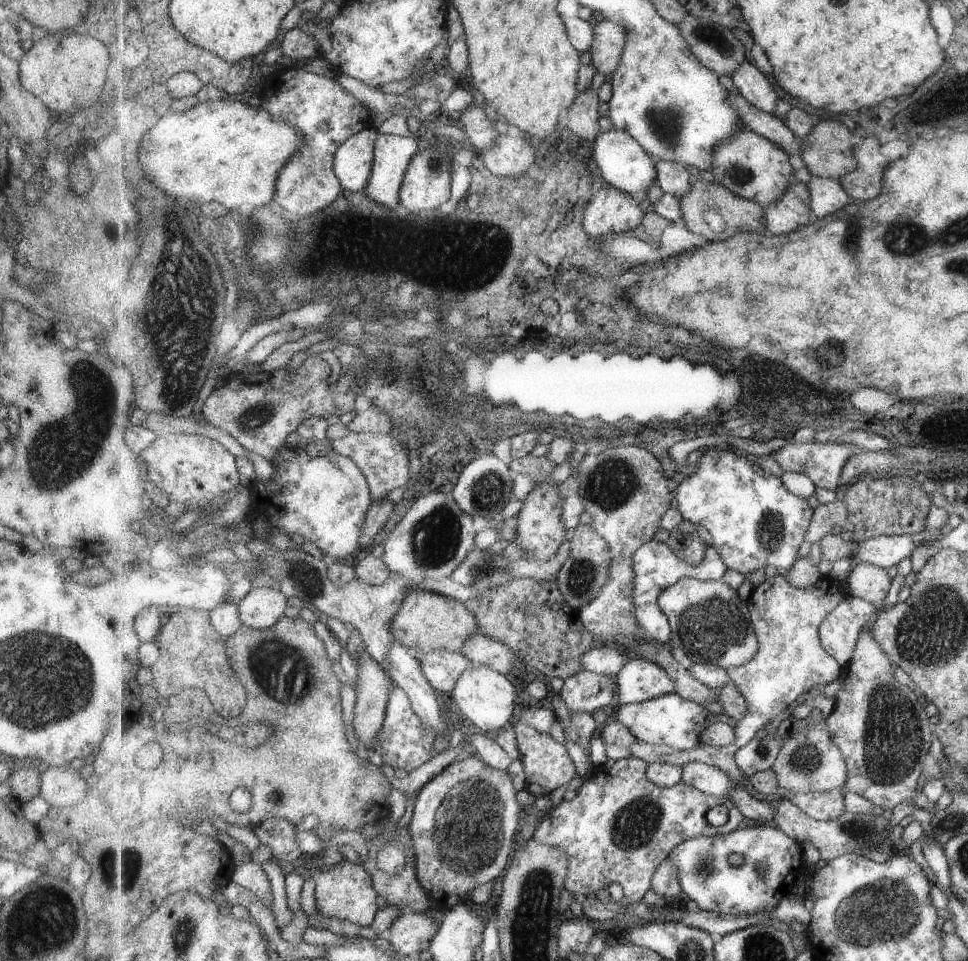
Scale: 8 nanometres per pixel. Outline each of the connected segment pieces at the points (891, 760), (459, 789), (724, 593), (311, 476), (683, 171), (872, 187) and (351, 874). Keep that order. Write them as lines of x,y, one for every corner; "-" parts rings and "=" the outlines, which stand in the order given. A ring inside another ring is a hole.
870,628
863,630
859,638
856,650
849,665
844,668
843,686
836,694
836,705
833,712
828,716
826,724
833,741
844,755
845,763
848,765
848,780
845,787
840,790
823,793
794,793
788,790
785,794
787,801
792,801
804,814
817,821
830,822
838,820
845,814
845,794
853,792
871,801
873,805
882,807
886,813
892,811
897,804
910,800
914,806
928,810
932,816
939,811
935,810
935,804
927,799
921,788
919,790
919,776
931,756
929,748
933,744
935,737
934,726
931,725
931,718
925,712
926,702
921,702
921,698
915,694
913,684
903,686
897,682
893,670
895,665
888,658
888,654
881,649
872,636
=
469,756
443,769
420,790
408,830
414,841
417,877
430,900
445,909
463,903
479,886
501,879
515,854
516,837
527,808
517,802
517,790
509,774
=
681,580
663,592
659,605
672,625
672,646
681,649
694,664
712,663
725,669
741,667
760,652
749,600
725,582
=
293,448
282,449
274,458
277,460
271,461
274,470
273,481
258,484
254,480
248,485
252,501
249,514
252,515
248,515
246,521
259,517
283,529
287,536
296,533
302,536
304,541
315,543
324,554
337,559
347,559
349,556
356,556
361,550
367,550
363,545
359,546
358,542
363,534
362,526
374,501
366,477
351,458
333,450
327,455
309,457
305,450
297,453
=
657,159
656,170
656,182
664,193
675,196
680,200
692,190
694,176
689,174
687,166
682,163
=
869,132
864,136
863,143
855,148
857,169
840,179
847,194
855,201
871,201
881,195
884,187
885,170
892,163
887,156
884,156
882,148
883,146
878,138
875,138
875,136
871,135
=
345,860
337,864
337,867
329,870
315,870
313,872
315,882
315,900
319,906
320,912
324,916
339,918
340,920
349,920
350,922
371,926
376,915
380,912
377,906
377,892
372,882
372,874
364,868
363,864
353,864

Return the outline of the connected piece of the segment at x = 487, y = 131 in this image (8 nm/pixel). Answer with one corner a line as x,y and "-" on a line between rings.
474,104
458,115
456,123
466,133
475,150
479,152
490,148
499,136
493,128
494,122
489,120
484,108
477,108

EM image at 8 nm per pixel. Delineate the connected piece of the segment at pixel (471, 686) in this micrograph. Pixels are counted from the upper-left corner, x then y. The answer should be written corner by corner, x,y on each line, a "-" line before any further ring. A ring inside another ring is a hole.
474,665
457,680
450,697
456,702
465,719
479,728
483,734
493,735
501,731
501,726
511,722
515,706
517,706
517,690
509,682
510,679
507,675
491,670
486,665

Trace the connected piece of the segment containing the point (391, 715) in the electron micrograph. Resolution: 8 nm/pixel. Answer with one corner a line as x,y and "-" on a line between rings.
392,680
392,692
387,704
386,718
381,731
372,740
372,750
376,751
382,761
393,769
410,773
435,756
433,755
435,737
434,733
429,733
428,729
424,728
424,722
412,708
412,702
405,690
396,684
396,680

